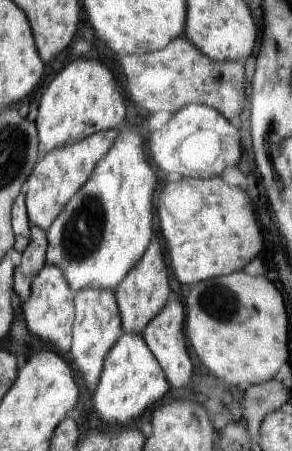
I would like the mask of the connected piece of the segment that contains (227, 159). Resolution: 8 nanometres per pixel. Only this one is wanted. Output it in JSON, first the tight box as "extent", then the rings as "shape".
{"extent":[147,104,241,178],"shape":[[[189,104],[178,113],[171,117],[163,127],[153,131],[147,147],[151,153],[153,163],[165,173],[175,178],[175,175],[181,177],[209,177],[209,175],[221,175],[227,167],[238,165],[241,160],[241,147],[239,145],[239,130],[229,122],[229,120],[221,115],[214,107],[206,106],[205,104]]]}

